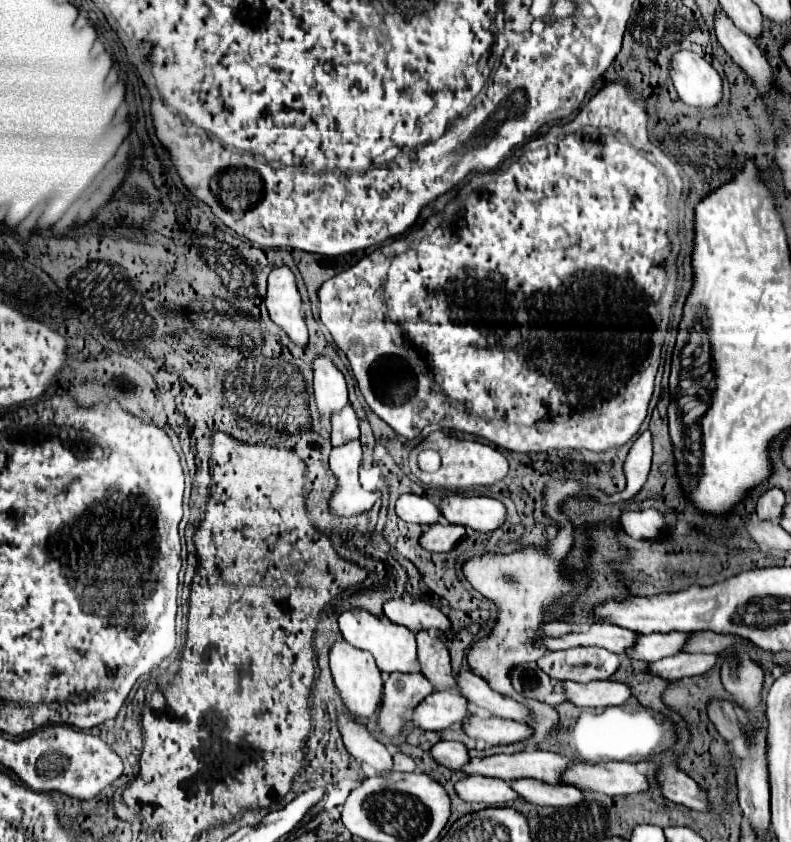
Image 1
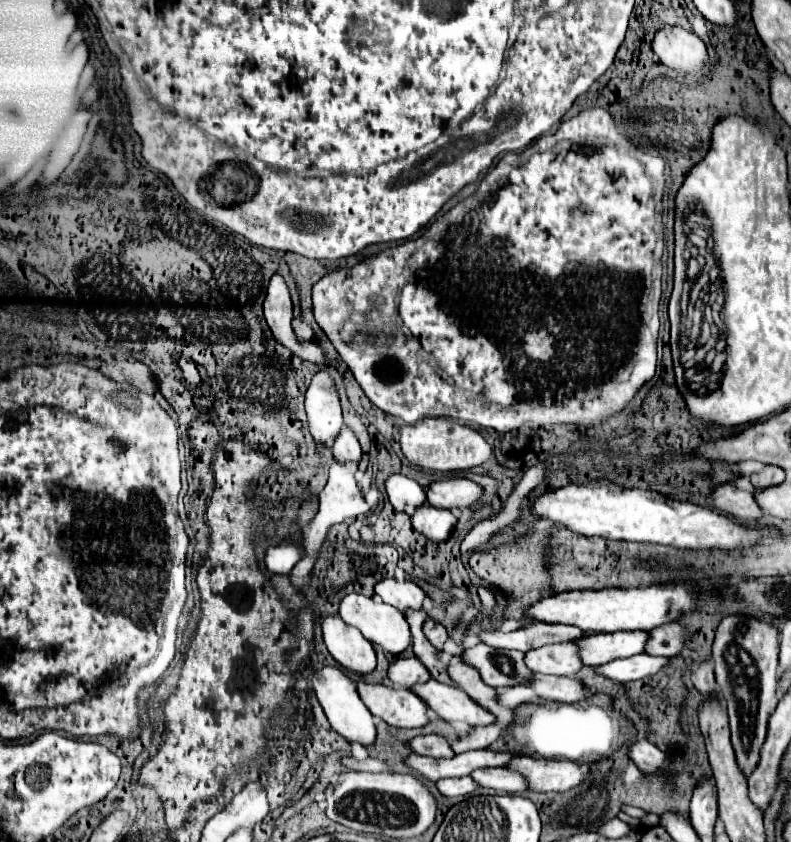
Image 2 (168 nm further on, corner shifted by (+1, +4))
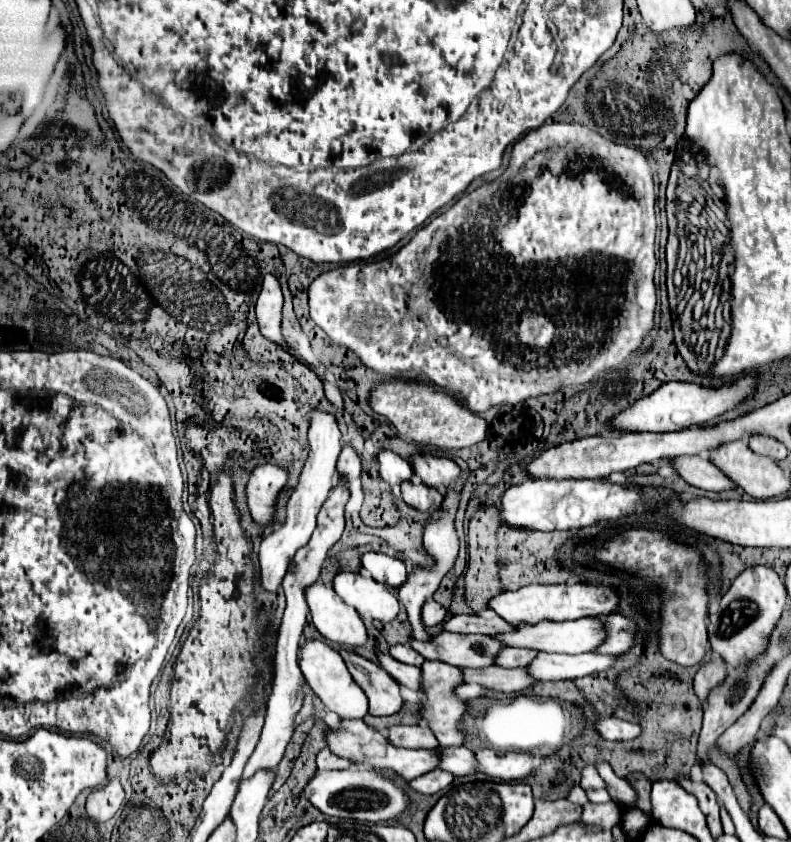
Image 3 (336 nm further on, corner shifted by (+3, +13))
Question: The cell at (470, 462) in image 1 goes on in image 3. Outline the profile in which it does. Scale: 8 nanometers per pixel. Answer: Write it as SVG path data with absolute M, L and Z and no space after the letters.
M405 381L381 383L377 389L371 391L369 405L373 407L375 413L387 417L399 431L399 437L403 437L409 443L433 445L443 451L453 451L473 447L481 443L487 435L485 419L463 407L459 399L435 391L433 387L423 383L405 383Z

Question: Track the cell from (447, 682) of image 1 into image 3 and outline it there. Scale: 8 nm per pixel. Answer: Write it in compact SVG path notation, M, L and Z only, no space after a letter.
M429 599L429 601L423 605L423 623L425 623L427 627L435 627L435 625L443 623L445 615L447 615L447 611L445 611L437 601L433 601L433 599Z

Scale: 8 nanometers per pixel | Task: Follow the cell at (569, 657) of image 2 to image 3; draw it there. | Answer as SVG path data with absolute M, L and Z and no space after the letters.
M507 647L503 649L503 655L499 655L501 667L527 667L539 651L535 649L523 649L523 647Z

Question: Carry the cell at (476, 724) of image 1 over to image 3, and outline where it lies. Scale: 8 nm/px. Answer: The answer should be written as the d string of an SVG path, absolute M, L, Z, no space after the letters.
M379 655L379 663L401 685L405 685L405 687L409 687L409 689L413 689L417 693L423 693L423 685L421 685L423 677L421 677L421 669L419 667L403 665L403 663L391 659L391 655Z

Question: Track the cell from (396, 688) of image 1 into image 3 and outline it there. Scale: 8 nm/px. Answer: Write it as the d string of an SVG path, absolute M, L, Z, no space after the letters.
M393 645L393 647L389 649L389 655L391 655L393 659L401 661L401 663L417 665L417 667L421 667L423 661L425 661L425 659L423 659L415 649L411 649L409 645Z

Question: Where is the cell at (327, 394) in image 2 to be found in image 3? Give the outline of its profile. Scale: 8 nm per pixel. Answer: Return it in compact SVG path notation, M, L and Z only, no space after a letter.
M313 409L311 411L311 419L309 419L309 445L311 445L311 451L309 451L309 457L307 457L307 463L299 475L299 481L287 501L287 517L285 517L285 523L275 529L271 535L267 535L263 541L261 541L261 547L259 547L259 563L261 563L261 585L263 589L267 591L275 591L279 589L281 581L283 581L283 575L287 573L289 569L289 563L293 559L293 555L307 545L313 529L315 529L315 523L317 523L317 511L321 509L323 501L329 497L329 491L333 487L333 473L335 473L335 463L337 463L337 457L339 457L339 451L341 451L341 433L339 433L339 427L337 427L337 419L335 415L331 415L329 411L325 409Z

